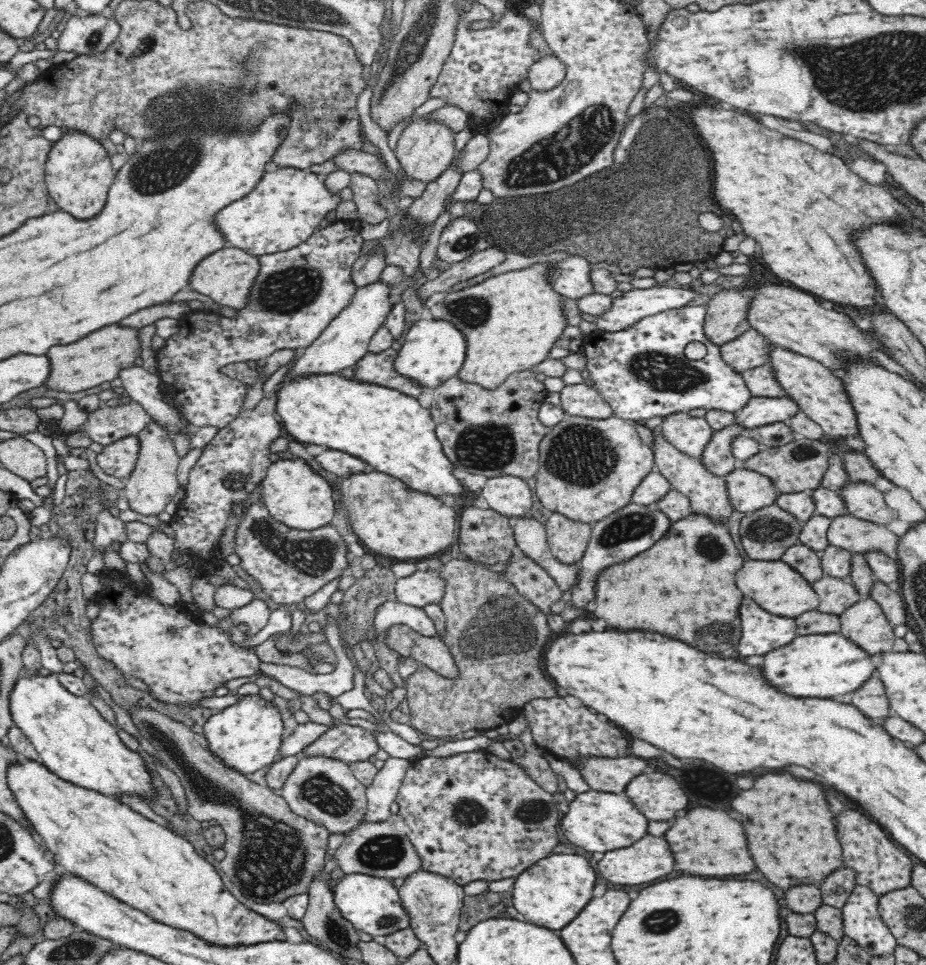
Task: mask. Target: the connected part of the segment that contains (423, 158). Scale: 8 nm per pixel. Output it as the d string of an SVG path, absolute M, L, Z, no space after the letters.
M434 112L414 119L409 126L402 132L400 139L396 145L396 157L400 161L404 172L412 178L418 178L422 182L432 182L434 178L445 172L451 161L457 156L456 135L458 133L452 131L448 125L436 121L432 117Z

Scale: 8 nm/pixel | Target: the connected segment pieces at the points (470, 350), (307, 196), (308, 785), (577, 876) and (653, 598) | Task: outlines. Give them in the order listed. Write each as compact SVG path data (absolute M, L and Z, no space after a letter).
M536 262L522 270L493 274L478 284L449 292L443 300L429 308L433 318L449 320L456 328L460 328L466 337L466 358L458 375L462 380L479 384L488 390L495 389L511 375L531 370L546 360L556 342L565 340L564 329L568 324L563 311L564 296L558 294L551 285L551 276L554 273L554 263Z
M279 167L274 172L266 173L254 190L246 195L246 198L234 201L234 204L229 204L222 209L222 212L218 212L216 224L220 226L220 230L224 232L224 236L228 238L232 247L240 248L259 257L265 254L289 251L299 244L305 243L306 240L310 240L316 234L325 216L336 210L340 201L342 201L340 192L332 192L326 186L324 176L315 174L310 169Z
M301 756L281 786L280 796L289 804L292 812L331 832L348 832L360 824L367 810L367 787L354 777L349 768L349 763L329 756Z
M554 854L538 860L516 877L513 905L519 917L526 922L560 930L572 922L580 910L590 902L596 884L596 872L584 856L578 854Z
M692 513L682 520L672 522L669 528L670 532L654 544L654 548L642 552L642 556L634 556L634 560L628 560L626 564L615 564L604 569L604 572L598 576L596 583L596 618L606 620L612 628L618 630L654 630L666 636L674 636L678 640L686 640L686 644L694 644L696 648L702 648L702 652L718 652L718 656L738 656L738 640L740 640L740 602L742 602L742 592L734 584L734 574L742 568L744 559L738 554L738 548L732 542L730 531L725 522L710 518L705 514Z

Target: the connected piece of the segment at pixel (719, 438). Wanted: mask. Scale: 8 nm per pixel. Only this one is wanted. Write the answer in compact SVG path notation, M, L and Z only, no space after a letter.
M738 423L730 424L722 430L715 431L710 442L704 449L702 462L705 467L714 474L724 477L732 470L736 469L736 457L732 452L732 441L744 435L746 428Z

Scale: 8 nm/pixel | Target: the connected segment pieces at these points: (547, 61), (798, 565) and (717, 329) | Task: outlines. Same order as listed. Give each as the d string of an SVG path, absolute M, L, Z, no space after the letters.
M555 53L546 54L540 56L534 64L530 64L527 78L532 88L538 91L548 91L564 80L566 67Z
M797 543L788 548L782 555L781 560L789 564L798 573L801 573L806 578L806 581L810 582L810 585L821 580L824 576L819 552L812 550L804 544Z
M732 286L723 289L709 301L703 327L707 338L718 346L750 330L748 313L753 299L752 289L744 287Z

